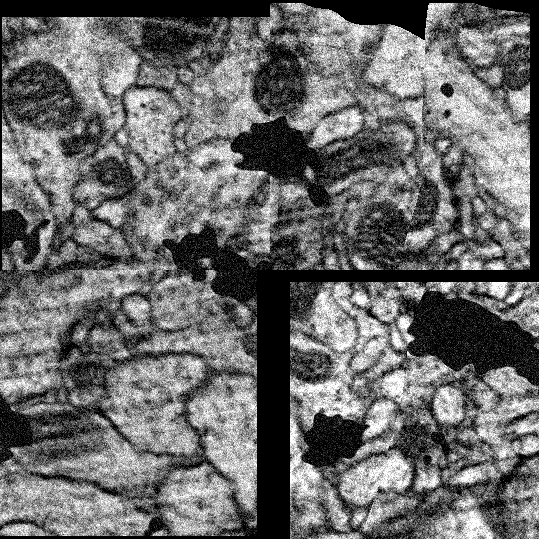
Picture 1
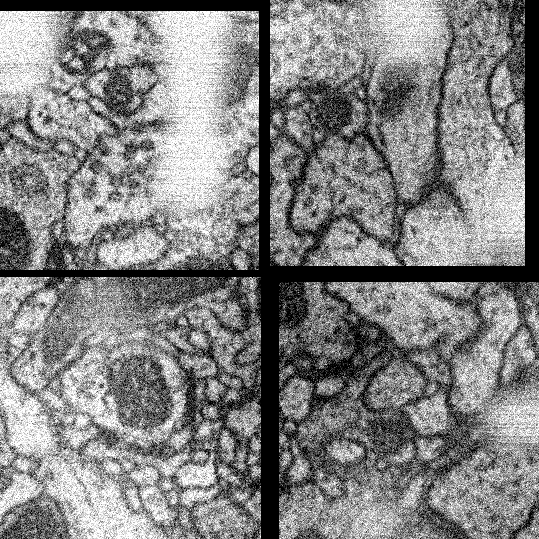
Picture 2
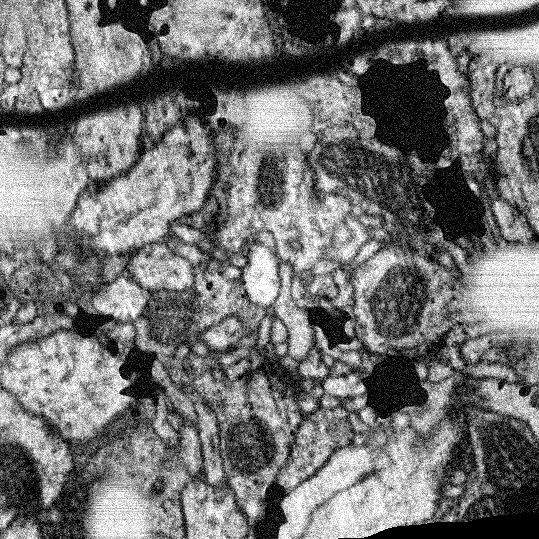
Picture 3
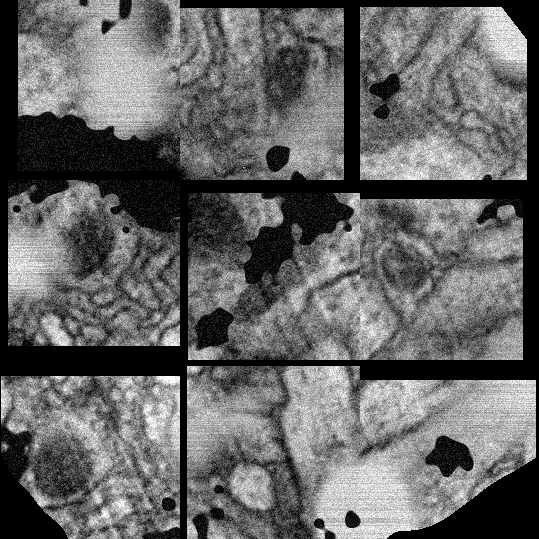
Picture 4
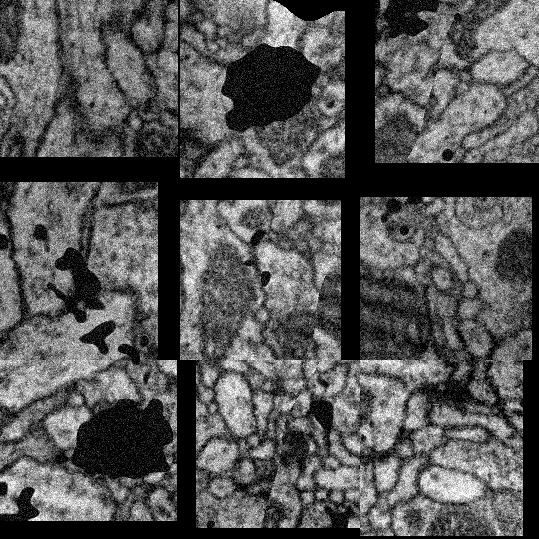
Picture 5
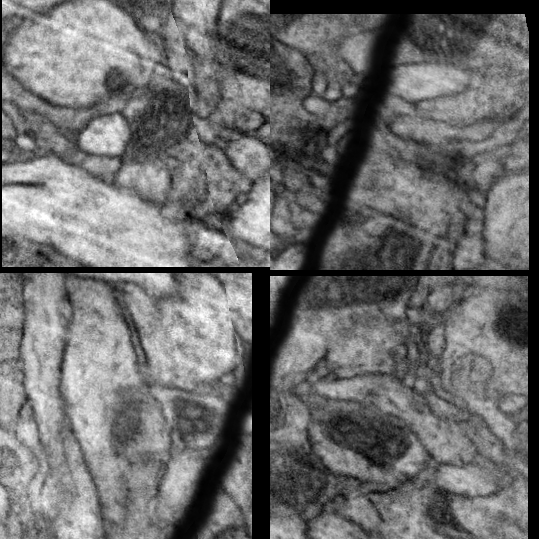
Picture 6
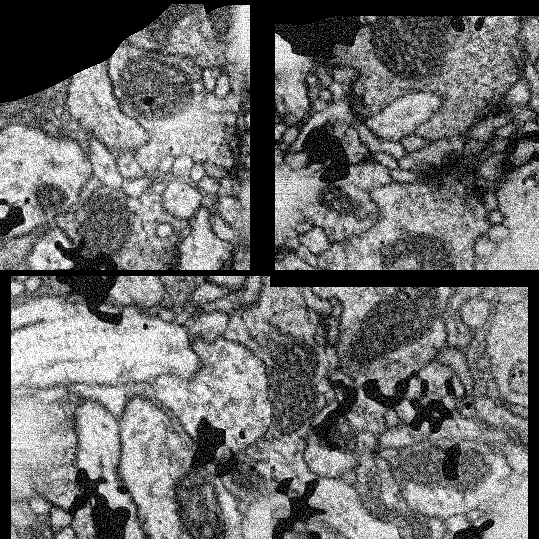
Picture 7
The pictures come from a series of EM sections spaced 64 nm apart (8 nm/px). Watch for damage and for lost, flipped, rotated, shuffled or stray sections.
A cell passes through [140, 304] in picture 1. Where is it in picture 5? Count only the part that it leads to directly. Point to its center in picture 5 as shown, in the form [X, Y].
[246, 212]

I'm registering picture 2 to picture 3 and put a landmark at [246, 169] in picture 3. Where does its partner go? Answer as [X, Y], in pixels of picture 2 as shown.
[315, 286]

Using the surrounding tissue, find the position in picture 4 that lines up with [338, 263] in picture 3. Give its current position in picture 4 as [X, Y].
[151, 269]

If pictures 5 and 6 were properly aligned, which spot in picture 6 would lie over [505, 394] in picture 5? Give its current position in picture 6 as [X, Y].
[505, 173]

